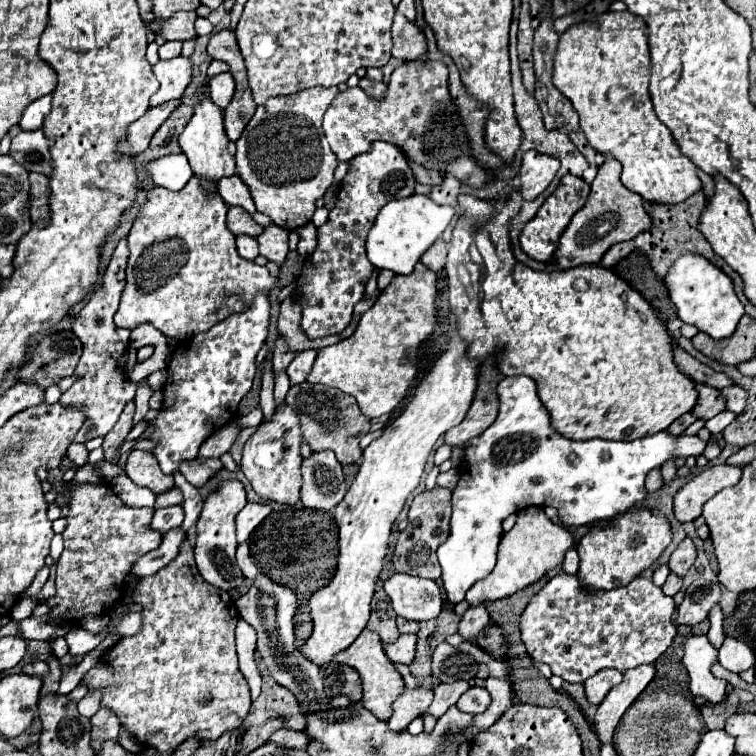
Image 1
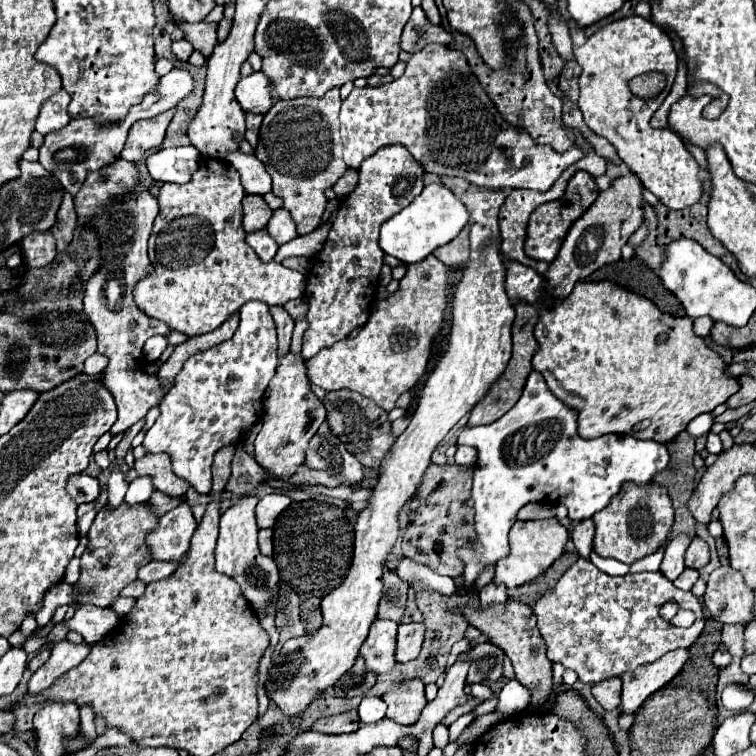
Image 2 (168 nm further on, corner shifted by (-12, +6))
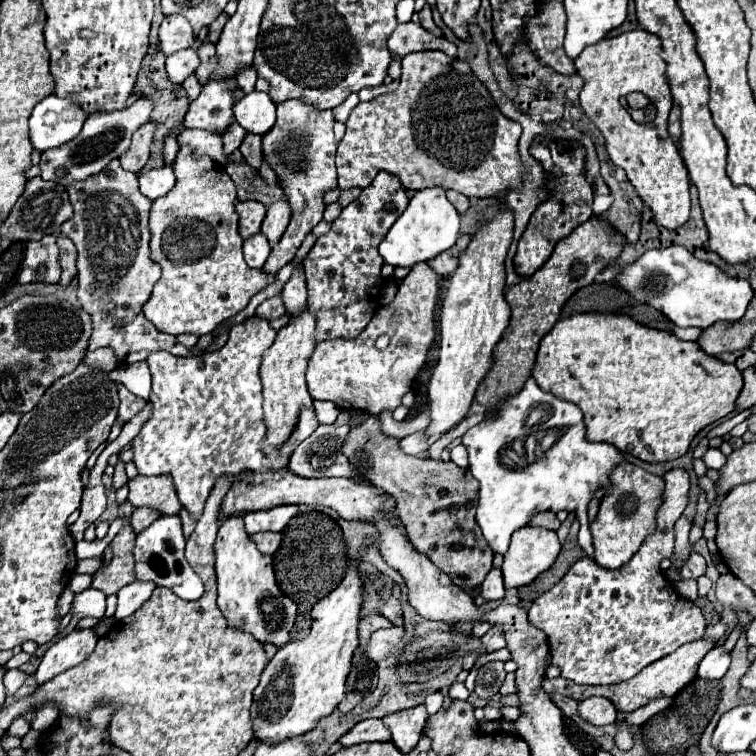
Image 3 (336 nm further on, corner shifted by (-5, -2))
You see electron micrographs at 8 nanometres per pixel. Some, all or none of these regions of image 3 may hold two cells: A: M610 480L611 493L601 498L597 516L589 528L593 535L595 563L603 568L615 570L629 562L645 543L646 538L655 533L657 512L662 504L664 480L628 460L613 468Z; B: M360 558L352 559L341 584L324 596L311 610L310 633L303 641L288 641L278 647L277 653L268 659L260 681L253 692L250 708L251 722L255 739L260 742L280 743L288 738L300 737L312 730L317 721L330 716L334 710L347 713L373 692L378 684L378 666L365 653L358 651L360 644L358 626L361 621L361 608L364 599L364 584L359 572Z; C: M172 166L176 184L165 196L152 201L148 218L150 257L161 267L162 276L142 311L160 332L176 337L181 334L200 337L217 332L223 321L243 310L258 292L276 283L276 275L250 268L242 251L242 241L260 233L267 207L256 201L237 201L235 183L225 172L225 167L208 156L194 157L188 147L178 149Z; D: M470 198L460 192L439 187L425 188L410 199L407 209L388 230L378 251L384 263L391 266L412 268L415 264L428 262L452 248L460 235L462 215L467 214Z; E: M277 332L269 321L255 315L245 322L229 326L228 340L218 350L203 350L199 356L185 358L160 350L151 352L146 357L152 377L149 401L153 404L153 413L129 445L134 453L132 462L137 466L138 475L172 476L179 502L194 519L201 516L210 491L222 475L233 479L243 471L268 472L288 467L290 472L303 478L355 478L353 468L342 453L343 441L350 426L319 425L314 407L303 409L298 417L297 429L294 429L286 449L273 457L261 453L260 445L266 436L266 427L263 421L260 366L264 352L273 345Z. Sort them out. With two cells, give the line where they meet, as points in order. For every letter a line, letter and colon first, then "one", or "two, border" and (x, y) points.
A: one
B: two, border (357, 651), (352, 655), (350, 669), (345, 678), (344, 696), (337, 705), (338, 708)
C: two, border (236, 200), (234, 209), (238, 216), (238, 234), (243, 240)
D: two, border (446, 189), (445, 196), (462, 214)
E: two, border (319, 425), (294, 448), (288, 460), (288, 466)

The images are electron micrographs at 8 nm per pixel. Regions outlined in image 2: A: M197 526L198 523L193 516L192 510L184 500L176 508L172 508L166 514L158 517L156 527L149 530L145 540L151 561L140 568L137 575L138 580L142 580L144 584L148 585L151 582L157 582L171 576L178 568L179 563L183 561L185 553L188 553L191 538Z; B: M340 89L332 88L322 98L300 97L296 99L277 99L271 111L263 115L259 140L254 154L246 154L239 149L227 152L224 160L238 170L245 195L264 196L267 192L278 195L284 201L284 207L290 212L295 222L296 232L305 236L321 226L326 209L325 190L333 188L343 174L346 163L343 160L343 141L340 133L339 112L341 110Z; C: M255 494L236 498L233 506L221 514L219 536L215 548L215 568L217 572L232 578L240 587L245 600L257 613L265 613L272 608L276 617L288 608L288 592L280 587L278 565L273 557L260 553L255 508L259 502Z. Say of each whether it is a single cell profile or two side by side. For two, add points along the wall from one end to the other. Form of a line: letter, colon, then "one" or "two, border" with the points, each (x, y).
A: two, border (151, 560), (165, 562), (178, 563)
B: two, border (255, 153), (255, 156), (263, 164), (270, 176), (272, 190)
C: one

